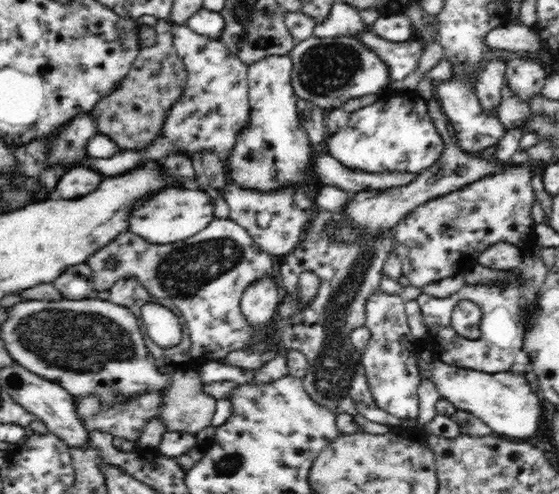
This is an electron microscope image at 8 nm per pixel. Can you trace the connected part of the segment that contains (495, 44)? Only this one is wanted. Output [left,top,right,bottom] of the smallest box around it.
[486,21,543,54]

